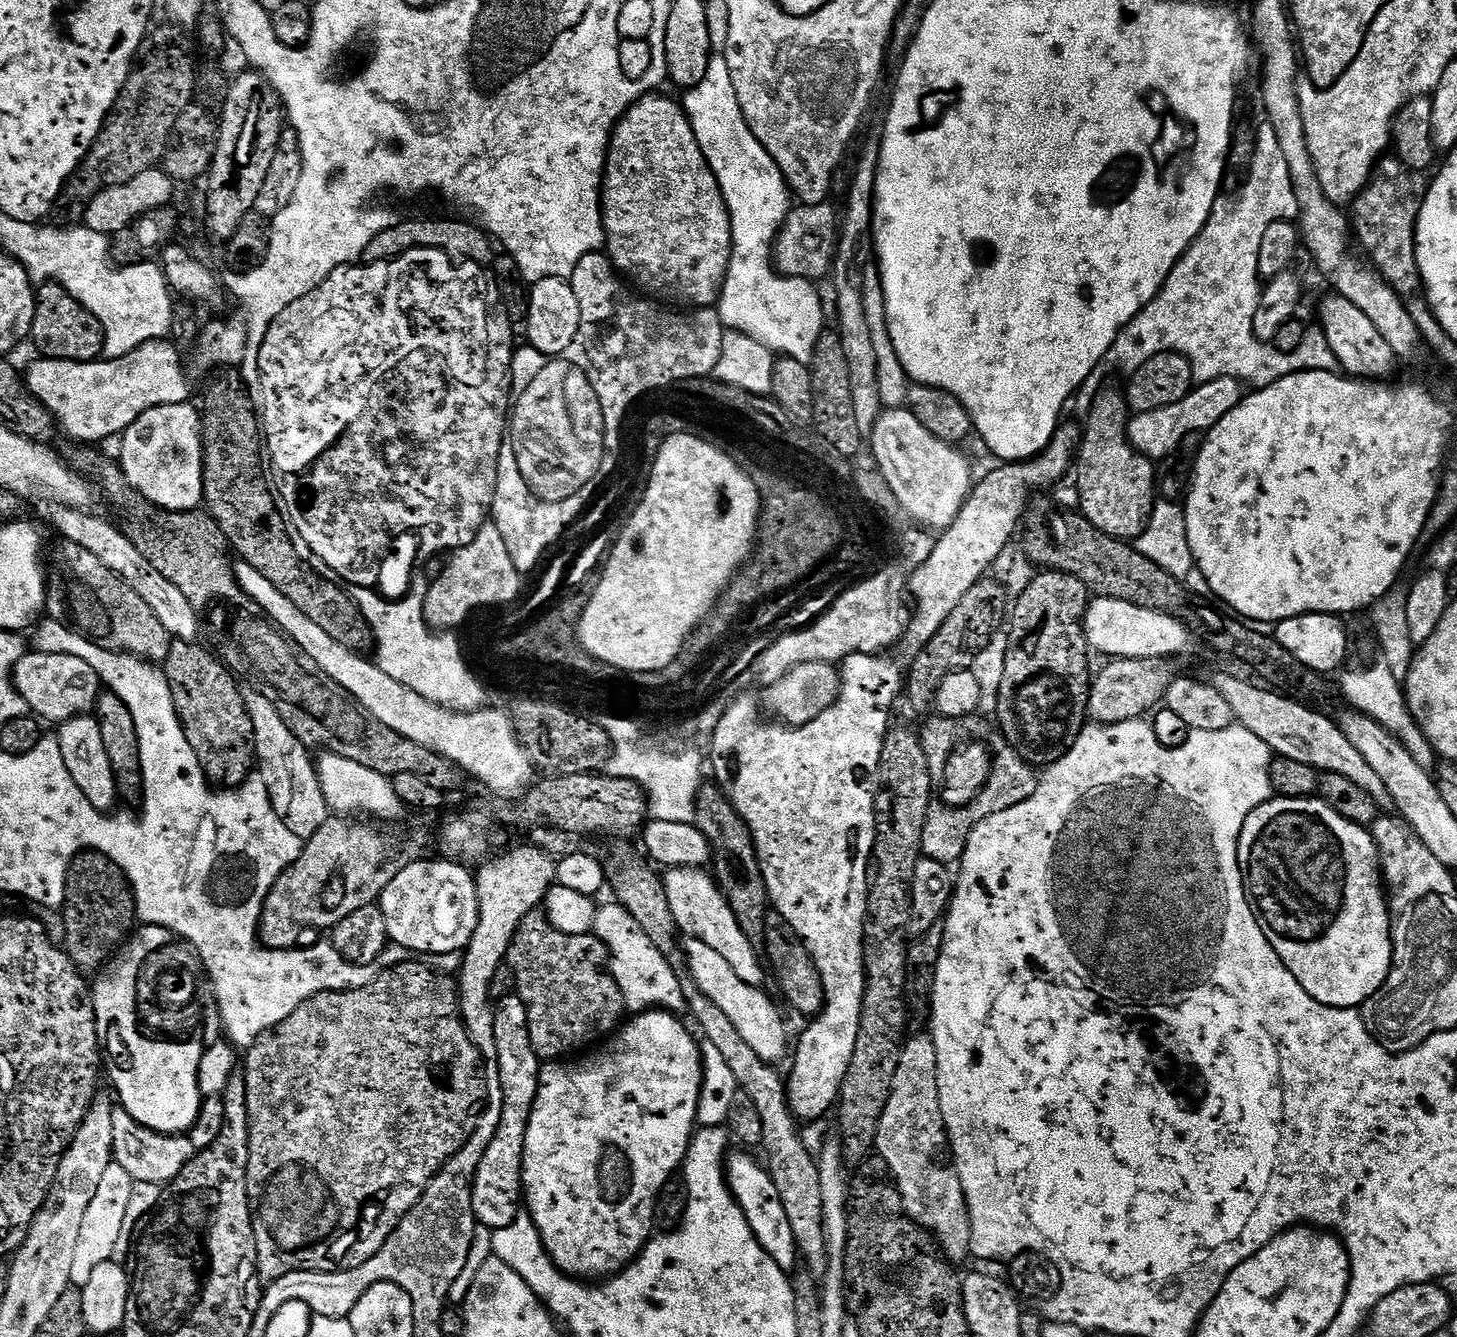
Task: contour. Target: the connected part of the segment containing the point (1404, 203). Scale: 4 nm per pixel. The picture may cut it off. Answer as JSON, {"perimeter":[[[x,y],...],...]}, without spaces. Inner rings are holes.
{"perimeter":[[[1363,195],[1356,201],[1358,202],[1356,204],[1356,220],[1354,216],[1354,232],[1357,237],[1364,236],[1365,249],[1363,248],[1363,251],[1370,257],[1376,271],[1397,290],[1403,290],[1405,293],[1408,293],[1416,288],[1417,291],[1417,197],[1413,195],[1405,200],[1369,200],[1367,195]]]}

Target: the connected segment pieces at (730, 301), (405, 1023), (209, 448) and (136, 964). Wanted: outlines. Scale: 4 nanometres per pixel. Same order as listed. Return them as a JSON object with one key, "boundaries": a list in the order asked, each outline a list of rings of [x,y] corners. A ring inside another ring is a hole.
{"boundaries":[[[[713,55],[712,61],[710,62],[710,70],[706,70],[706,78],[703,82],[699,84],[697,88],[687,89],[687,91],[683,93],[682,107],[688,114],[688,121],[692,123],[692,129],[696,132],[696,137],[698,138],[698,144],[702,150],[702,154],[706,158],[708,165],[712,167],[714,178],[718,178],[718,186],[724,195],[724,201],[728,207],[728,217],[732,223],[732,257],[728,263],[728,274],[724,279],[724,289],[720,292],[720,298],[718,301],[720,321],[724,324],[725,329],[733,332],[745,332],[747,336],[753,336],[758,342],[762,342],[766,347],[768,347],[774,354],[789,356],[798,362],[811,365],[816,355],[816,345],[820,343],[820,337],[823,336],[826,331],[826,325],[824,325],[824,308],[820,305],[819,294],[816,293],[817,285],[813,283],[812,280],[804,279],[800,276],[782,276],[776,271],[776,267],[773,264],[773,245],[776,243],[776,238],[779,235],[781,228],[784,227],[784,220],[787,218],[790,209],[793,207],[794,196],[790,191],[790,184],[784,175],[784,171],[782,171],[774,162],[774,158],[762,146],[762,142],[758,142],[758,138],[750,130],[750,126],[742,114],[742,106],[738,102],[738,94],[734,90],[734,78],[732,77],[732,71],[730,70],[727,59],[725,59],[723,55]]],[[[429,967],[426,968],[420,968],[417,972],[402,972],[404,970],[400,970],[396,972],[398,973],[397,976],[388,976],[385,980],[377,978],[366,987],[355,988],[349,992],[323,992],[318,994],[313,1000],[308,1000],[302,1006],[298,1006],[298,1010],[294,1010],[294,1014],[290,1014],[290,1018],[286,1018],[268,1032],[262,1033],[247,1049],[248,1061],[245,1064],[243,1061],[242,1075],[248,1087],[248,1201],[252,1203],[252,1229],[254,1230],[254,1242],[256,1243],[256,1270],[261,1281],[271,1282],[291,1272],[328,1273],[354,1271],[356,1267],[370,1262],[370,1258],[374,1258],[374,1254],[378,1254],[378,1250],[389,1247],[394,1230],[400,1225],[400,1220],[420,1201],[422,1194],[430,1186],[432,1179],[444,1168],[445,1162],[454,1154],[458,1154],[458,1150],[462,1150],[462,1146],[466,1146],[466,1142],[476,1133],[477,1127],[482,1120],[480,1111],[484,1108],[484,1092],[486,1093],[486,1081],[482,1075],[480,1051],[474,1046],[474,1042],[464,1025],[464,1019],[460,1017],[460,993],[457,981],[451,975],[441,975]],[[440,1062],[452,1062],[452,1072],[430,1072],[430,1066],[436,1068]]],[[[236,370],[225,371],[223,373],[225,376],[221,380],[213,382],[212,389],[208,392],[208,401],[202,404],[202,418],[205,427],[204,504],[207,511],[220,527],[225,541],[231,547],[232,544],[236,547],[236,552],[240,555],[239,559],[243,563],[254,566],[254,570],[258,570],[258,574],[262,574],[262,578],[274,582],[276,589],[282,594],[286,594],[286,598],[290,598],[290,602],[294,602],[294,606],[298,606],[298,610],[302,610],[302,614],[306,614],[306,618],[310,618],[310,622],[318,622],[318,626],[322,626],[322,630],[326,630],[326,634],[330,634],[330,638],[334,638],[334,642],[342,642],[342,646],[346,646],[351,652],[367,653],[373,647],[372,631],[368,629],[368,624],[364,620],[363,614],[360,613],[359,603],[353,597],[352,601],[336,585],[339,584],[337,577],[332,575],[326,562],[322,562],[322,558],[318,558],[312,553],[310,546],[306,546],[306,538],[302,538],[302,534],[298,534],[278,492],[276,496],[276,484],[272,481],[273,473],[270,471],[270,464],[266,459],[262,416],[258,411],[257,401],[256,404],[252,401],[253,393],[250,391],[245,377],[241,373],[239,376],[238,373],[240,372]]],[[[143,925],[137,934],[125,943],[123,950],[108,962],[103,974],[97,977],[99,980],[92,988],[92,1005],[95,1008],[96,1034],[107,1056],[106,1064],[110,1066],[108,1074],[118,1092],[118,1094],[116,1093],[117,1099],[121,1100],[121,1102],[119,1100],[121,1109],[128,1112],[140,1125],[154,1132],[179,1135],[192,1129],[203,1104],[204,1098],[200,1095],[200,1087],[197,1084],[197,1072],[206,1047],[205,1043],[188,1042],[184,1046],[182,1045],[184,1043],[175,1040],[160,1046],[160,1044],[146,1042],[146,1040],[138,1038],[138,1034],[136,1034],[139,1027],[136,1024],[137,968],[140,968],[141,961],[148,956],[148,952],[160,948],[160,944],[164,946],[164,942],[171,943],[173,940],[172,932],[165,930],[165,928]]]]}

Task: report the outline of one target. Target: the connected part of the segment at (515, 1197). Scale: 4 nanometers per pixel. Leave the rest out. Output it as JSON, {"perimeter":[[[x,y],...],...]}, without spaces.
{"perimeter":[[[511,994],[495,1005],[494,1042],[498,1046],[500,1087],[498,1095],[504,1101],[498,1115],[500,1124],[496,1127],[490,1146],[482,1154],[482,1162],[472,1183],[472,1209],[479,1223],[490,1229],[510,1227],[522,1212],[522,1181],[524,1179],[524,1143],[530,1122],[532,1107],[540,1089],[542,1061],[530,1042],[526,1006],[519,994]]]}

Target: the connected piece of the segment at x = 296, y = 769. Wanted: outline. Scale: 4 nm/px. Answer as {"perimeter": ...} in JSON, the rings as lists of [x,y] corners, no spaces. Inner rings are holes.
{"perimeter":[[[259,690],[252,696],[250,719],[254,724],[259,779],[268,787],[276,812],[286,814],[286,826],[290,826],[300,840],[307,842],[330,817],[326,794],[322,794],[320,776],[316,772],[317,761],[308,747],[293,734],[290,726],[286,726],[275,704]]]}

